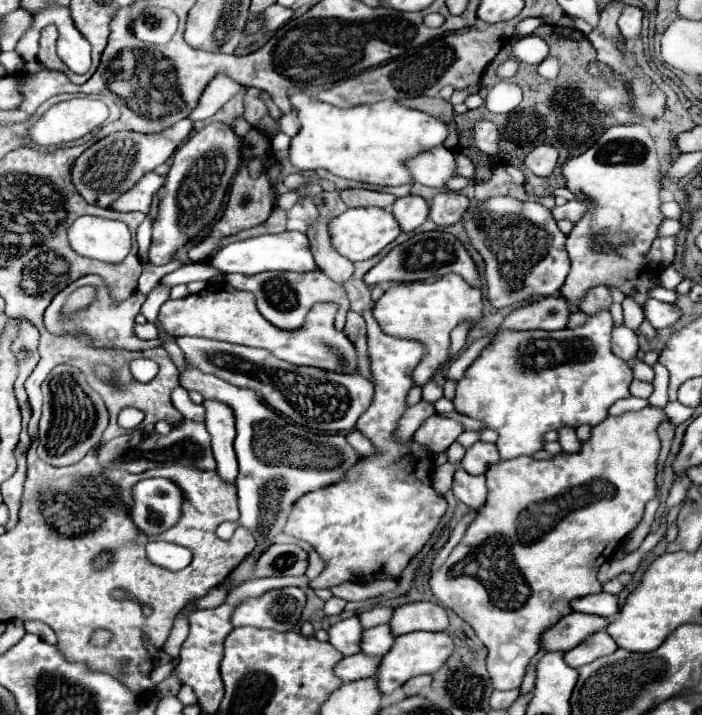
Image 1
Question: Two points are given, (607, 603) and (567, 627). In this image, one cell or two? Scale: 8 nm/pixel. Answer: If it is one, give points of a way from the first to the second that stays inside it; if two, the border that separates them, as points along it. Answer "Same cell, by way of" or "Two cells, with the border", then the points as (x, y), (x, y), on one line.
Two cells, with the border (572, 612), (584, 613), (587, 615), (598, 615), (599, 617), (604, 617), (605, 619), (610, 620)

